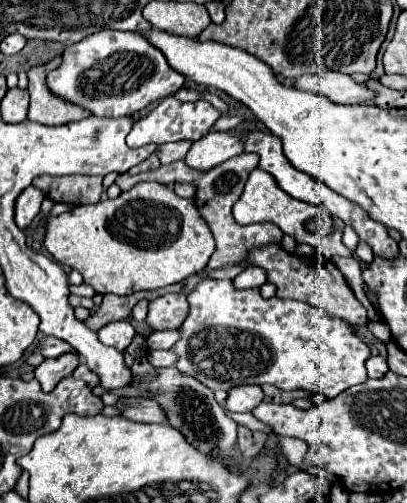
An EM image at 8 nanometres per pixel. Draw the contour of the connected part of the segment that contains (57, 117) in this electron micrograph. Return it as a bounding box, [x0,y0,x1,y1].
[28,59,90,125]

